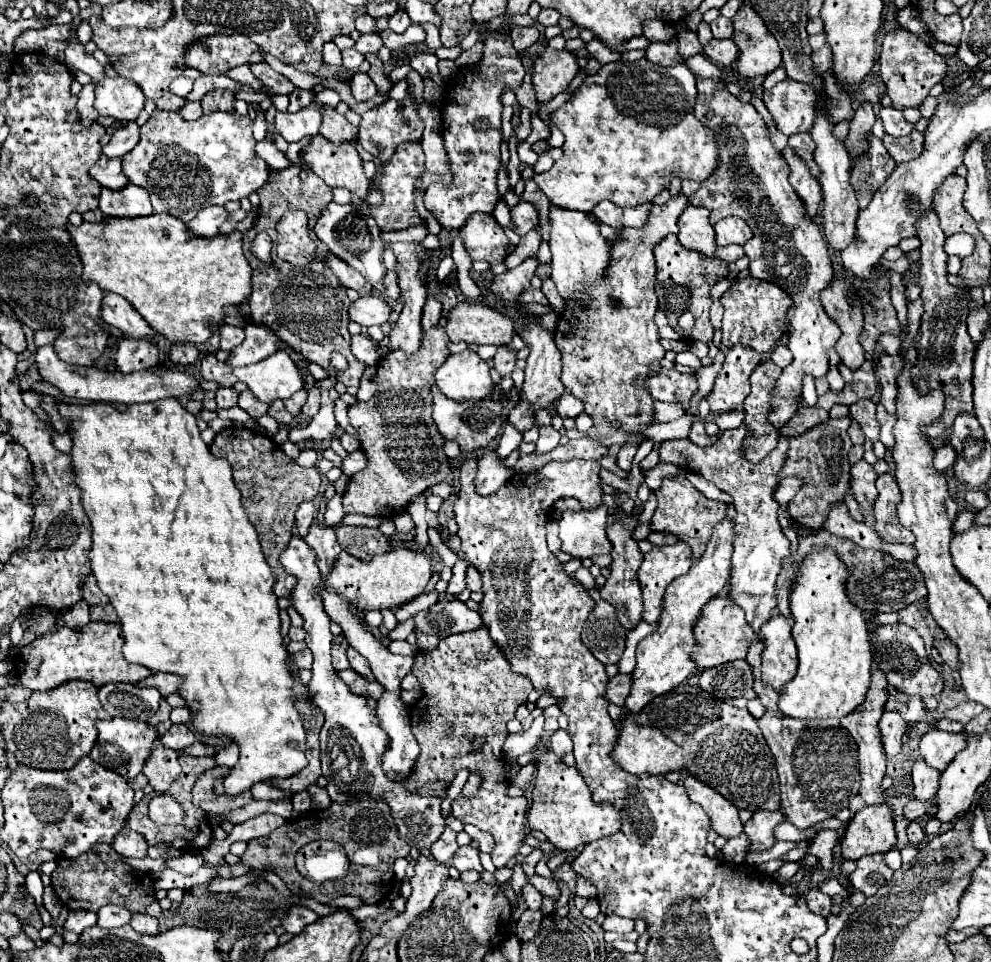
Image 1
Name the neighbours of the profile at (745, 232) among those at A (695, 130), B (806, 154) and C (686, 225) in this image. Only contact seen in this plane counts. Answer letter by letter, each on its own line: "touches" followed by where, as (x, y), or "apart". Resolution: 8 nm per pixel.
A: apart
B: apart
C: touches (714, 234)

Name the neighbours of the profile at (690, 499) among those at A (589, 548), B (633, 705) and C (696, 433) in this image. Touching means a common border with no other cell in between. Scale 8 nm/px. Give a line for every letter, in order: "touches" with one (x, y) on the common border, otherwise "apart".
A: apart
B: touches (709, 540)
C: apart

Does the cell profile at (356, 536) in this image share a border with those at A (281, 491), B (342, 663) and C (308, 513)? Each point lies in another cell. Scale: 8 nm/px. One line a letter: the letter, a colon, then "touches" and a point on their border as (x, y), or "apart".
A: apart
B: apart
C: apart

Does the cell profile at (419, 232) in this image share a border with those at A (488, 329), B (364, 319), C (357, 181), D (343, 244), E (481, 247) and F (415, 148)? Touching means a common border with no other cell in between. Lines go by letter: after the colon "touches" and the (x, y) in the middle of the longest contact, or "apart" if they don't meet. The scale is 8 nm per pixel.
A: apart
B: apart
C: apart
D: touches (381, 237)
E: apart
F: touches (401, 229)

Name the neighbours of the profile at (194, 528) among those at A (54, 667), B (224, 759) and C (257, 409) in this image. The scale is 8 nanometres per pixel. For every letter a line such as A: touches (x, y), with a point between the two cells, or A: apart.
A: touches (123, 654)
B: touches (238, 753)
C: apart

